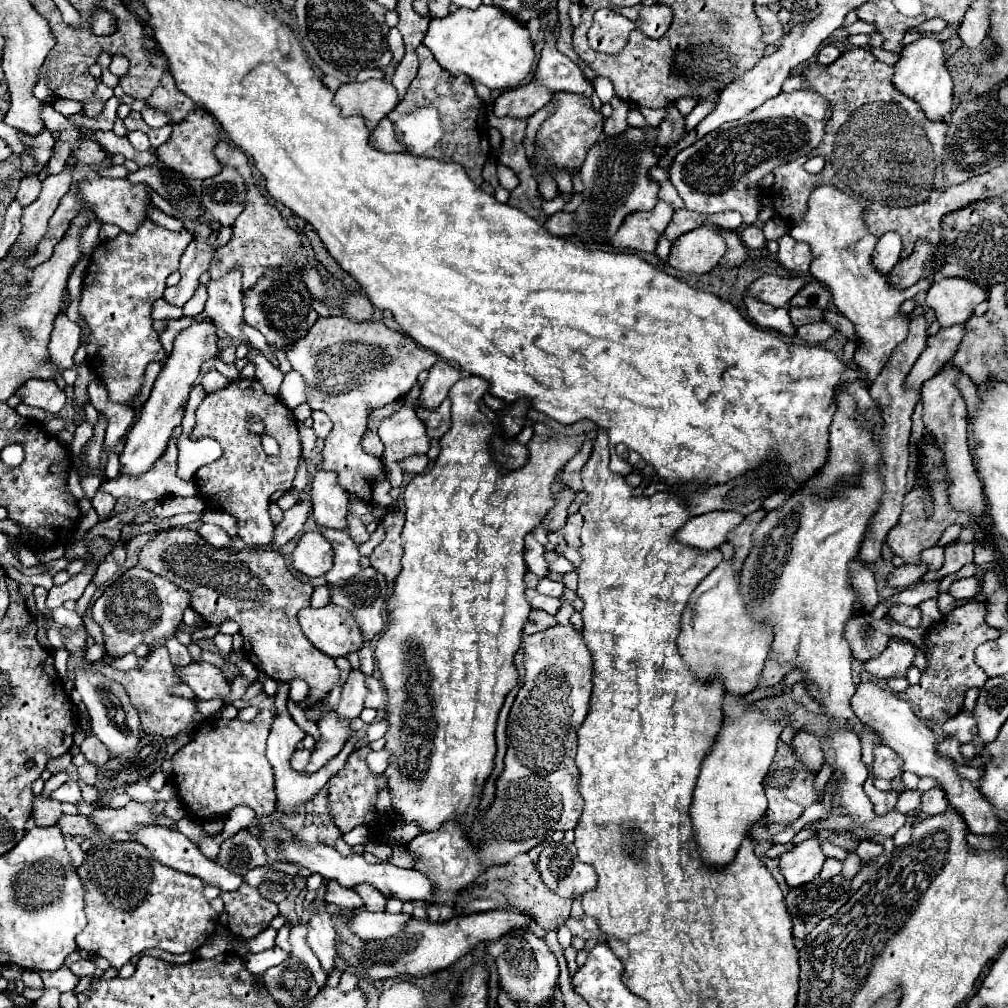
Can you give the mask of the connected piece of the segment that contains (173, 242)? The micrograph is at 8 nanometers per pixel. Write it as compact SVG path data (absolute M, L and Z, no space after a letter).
M145 219L143 225L133 233L119 233L111 241L103 241L97 245L97 257L91 259L89 273L83 279L83 293L81 293L81 303L79 303L79 317L87 325L87 335L81 335L81 345L87 349L87 361L93 357L93 367L97 369L99 379L105 383L109 401L121 403L121 405L131 405L131 401L139 395L143 377L145 377L145 367L151 361L161 361L167 357L159 333L153 329L153 319L151 319L151 305L163 297L165 291L165 279L179 269L179 259L187 245L191 243L191 233L171 233L165 227Z

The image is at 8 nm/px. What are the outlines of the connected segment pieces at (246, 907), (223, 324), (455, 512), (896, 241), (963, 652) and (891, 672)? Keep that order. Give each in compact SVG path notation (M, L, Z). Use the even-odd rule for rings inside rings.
M245 885L239 891L221 893L225 911L229 913L229 931L241 939L257 937L273 917L279 915L277 905L259 895L257 887Z
M231 271L227 277L219 279L219 281L209 281L207 285L207 291L209 291L209 297L207 297L207 303L205 303L205 313L225 331L229 333L231 337L239 339L239 341L247 341L249 339L245 337L241 325L243 325L243 295L241 295L241 277L239 277L239 271Z
M465 377L459 379L451 391L449 391L449 399L453 403L451 407L451 429L441 437L439 445L441 445L441 453L435 461L435 465L431 467L431 471L427 473L419 473L415 475L409 485L405 487L403 499L405 499L405 525L401 531L403 537L403 559L401 559L401 573L395 581L393 587L393 601L389 601L389 631L383 633L383 637L377 641L375 647L375 657L379 663L379 671L383 677L383 685L389 693L389 703L387 703L387 711L389 711L389 729L385 733L385 749L391 751L391 759L389 759L389 767L385 769L385 777L389 781L389 793L391 793L391 801L393 801L393 809L397 809L405 821L415 821L421 825L423 831L435 831L439 829L445 821L453 819L455 815L461 815L463 823L471 823L475 817L475 807L479 803L479 795L483 789L485 779L489 777L489 773L493 771L493 757L495 757L495 721L497 721L497 713L505 701L505 695L515 687L517 683L517 671L513 665L513 655L515 651L521 647L521 631L523 625L527 621L527 615L531 611L531 605L525 599L525 573L527 573L527 565L523 559L523 537L533 531L537 527L537 523L547 515L547 511L553 507L553 491L551 485L557 479L557 473L563 469L563 465L575 455L575 451L583 445L585 435L555 435L545 423L535 423L533 425L533 437L527 445L529 457L527 463L511 473L499 473L497 463L493 459L491 453L491 437L493 437L493 423L481 413L479 403L483 399L483 395L489 393L489 383L485 383L481 377Z
M889 231L889 233L885 233L883 237L879 237L877 247L875 247L875 253L873 253L873 263L875 263L875 267L877 267L881 273L889 273L891 267L899 261L901 247L903 247L901 235L895 233L895 231Z
M967 603L953 611L947 627L943 621L939 621L929 629L929 653L927 653L929 665L921 673L919 685L909 687L905 691L909 701L917 705L917 709L925 719L945 723L947 719L955 717L963 709L965 699L963 693L971 687L983 687L983 683L989 679L987 673L975 663L975 649L989 639L997 639L1001 631L987 627L983 615L985 615L983 603Z
M895 637L889 641L887 649L879 657L867 661L865 669L879 679L905 677L909 667L913 665L915 653L917 653L917 647L911 641Z

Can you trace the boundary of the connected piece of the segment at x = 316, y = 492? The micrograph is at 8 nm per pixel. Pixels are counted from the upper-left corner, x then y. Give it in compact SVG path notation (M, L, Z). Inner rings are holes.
M317 471L313 477L311 487L311 501L313 501L313 519L317 527L325 529L339 529L347 527L347 491L337 485L337 475L331 471Z

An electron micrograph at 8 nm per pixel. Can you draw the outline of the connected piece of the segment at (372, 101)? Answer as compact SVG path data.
M369 79L365 83L345 83L339 87L339 91L335 93L335 103L341 107L341 115L343 117L351 117L351 115L361 115L365 119L365 123L369 125L369 129L373 131L377 127L377 123L387 117L395 105L399 103L399 95L395 91L395 87L385 81L385 79Z

